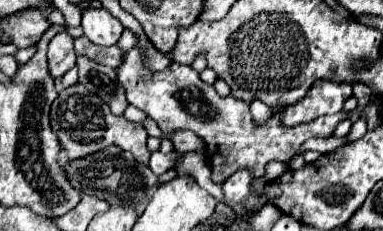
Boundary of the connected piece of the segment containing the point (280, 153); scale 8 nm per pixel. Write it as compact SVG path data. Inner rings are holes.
M133 47L131 51L123 53L123 61L119 65L119 81L127 91L127 101L141 111L145 111L153 121L161 127L163 133L171 133L175 129L191 129L195 135L199 135L207 145L215 145L217 153L223 155L223 163L215 167L213 181L221 183L227 179L233 171L239 171L243 167L251 169L255 177L263 177L265 165L271 159L289 161L293 153L311 137L329 137L339 121L347 117L345 111L339 111L335 115L317 117L315 121L295 125L295 127L283 127L279 121L279 115L273 115L267 123L257 125L251 121L251 113L247 103L235 99L235 97L219 97L217 91L211 85L205 85L199 75L179 63L171 63L165 71L153 73L145 67L143 53Z

